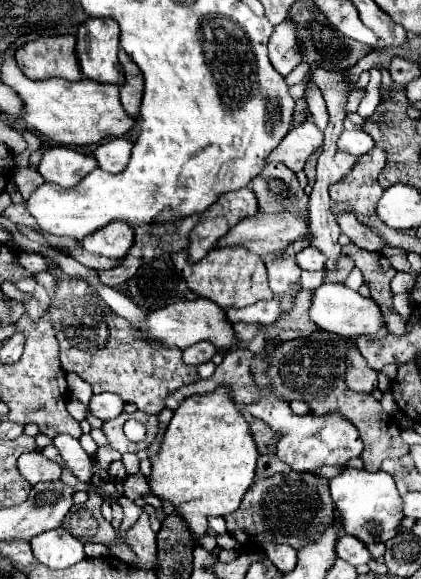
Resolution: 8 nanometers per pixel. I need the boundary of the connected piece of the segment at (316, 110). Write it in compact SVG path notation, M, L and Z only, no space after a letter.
M310 74L304 78L306 82L306 92L304 92L304 100L308 104L308 110L310 110L310 116L314 120L314 124L324 130L326 124L328 124L328 112L326 112L326 104L324 104L324 98L322 98L322 92L320 88L312 82Z

